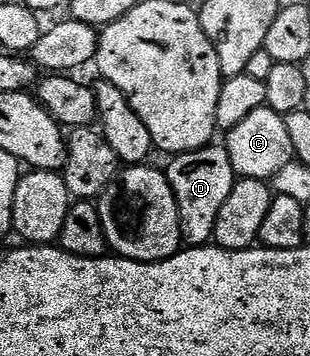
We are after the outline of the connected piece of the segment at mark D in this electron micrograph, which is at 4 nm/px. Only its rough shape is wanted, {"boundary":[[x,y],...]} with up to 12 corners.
{"boundary":[[225,147],[165,169],[190,246],[213,241],[235,182]]}

